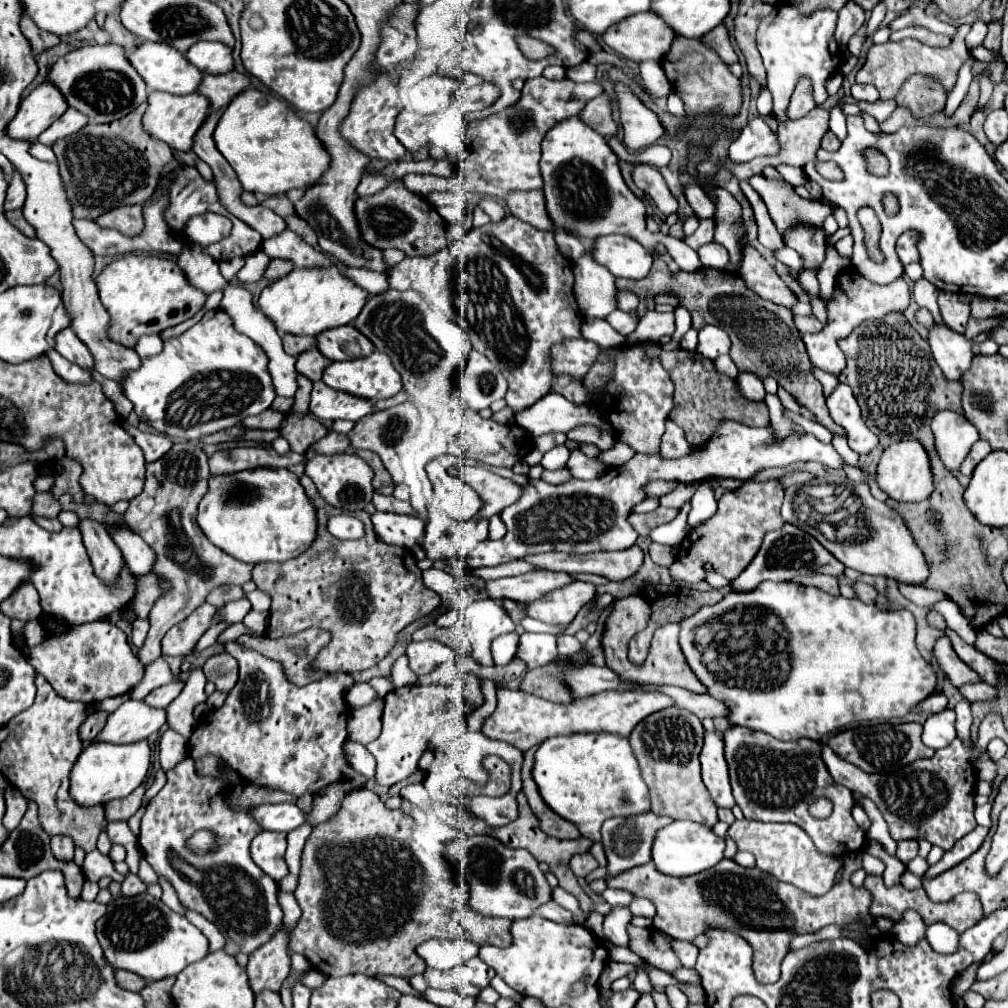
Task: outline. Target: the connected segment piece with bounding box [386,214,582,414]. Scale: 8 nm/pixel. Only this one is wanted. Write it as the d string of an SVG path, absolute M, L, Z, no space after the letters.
M506 214L500 222L488 222L480 228L474 226L462 240L452 242L448 248L432 256L404 258L400 264L388 268L386 276L390 288L420 292L424 300L438 306L446 316L464 328L472 340L474 350L480 350L506 376L506 404L514 410L514 414L536 404L536 400L550 392L550 346L564 338L582 336L582 314L572 294L572 264L560 252L554 240L554 232L536 230L512 214Z

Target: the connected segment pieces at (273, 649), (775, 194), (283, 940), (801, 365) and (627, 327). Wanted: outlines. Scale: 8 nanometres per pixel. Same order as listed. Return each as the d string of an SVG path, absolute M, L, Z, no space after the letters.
M310 628L310 630L302 630L302 632L294 634L294 636L282 636L282 638L276 638L276 640L274 640L274 638L268 638L266 634L264 634L264 636L248 636L248 634L244 634L244 636L240 636L236 642L238 642L240 646L248 646L248 648L260 652L262 656L266 656L266 658L270 658L270 660L280 662L282 668L284 668L286 678L288 678L290 682L294 682L294 684L308 684L308 682L316 682L318 678L326 678L326 676L328 676L328 672L310 668L312 662L314 662L314 658L316 658L316 654L330 642L330 634L324 632L324 630Z
M754 174L750 178L750 184L766 202L770 218L774 220L782 236L796 226L822 228L824 218L830 216L830 206L816 200L800 198L784 180L772 180L764 178L762 174Z
M284 928L272 938L272 942L260 946L250 954L248 978L254 992L264 988L280 990L284 978L290 974L290 954L288 954L288 936Z
M660 258L654 260L652 270L642 280L616 280L618 290L634 292L638 298L644 296L658 296L658 294L672 294L680 300L680 304L692 314L692 326L702 328L704 324L720 326L728 332L732 340L730 358L740 370L752 370L760 378L766 374L772 374L778 384L782 384L792 396L796 396L798 402L802 402L822 426L826 426L832 432L844 434L840 426L832 422L826 408L826 398L822 392L822 384L812 376L812 364L808 360L804 342L792 322L792 312L784 306L776 306L768 300L762 300L758 294L754 294L746 282L728 270L716 270L716 268L700 268L696 272L676 272L672 274L668 270L668 264Z
M616 310L616 312L612 312L608 320L610 320L612 328L614 328L618 334L622 334L624 338L626 338L626 336L630 336L630 334L634 332L636 324L638 324L638 318L636 318L636 316L632 316L632 314L626 314L626 312L622 312L622 310Z

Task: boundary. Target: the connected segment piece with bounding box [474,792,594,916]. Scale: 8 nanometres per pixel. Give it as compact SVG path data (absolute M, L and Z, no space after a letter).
M520 792L520 796L518 796L518 812L520 812L520 816L518 816L514 822L510 822L510 824L506 824L506 826L500 826L500 828L492 828L492 826L488 826L484 820L476 818L476 822L474 822L474 834L488 834L488 836L498 838L498 840L504 842L506 846L512 846L512 848L526 848L534 858L538 858L538 862L546 862L546 864L552 868L552 872L556 874L558 884L560 884L566 892L570 892L570 894L574 894L574 896L578 898L582 912L588 916L588 914L592 912L594 902L592 902L590 896L580 888L580 884L578 884L576 876L572 874L568 862L570 862L570 858L572 858L576 852L588 852L590 846L592 846L592 842L590 842L588 838L560 840L560 838L552 838L552 836L544 834L544 832L538 828L538 820L536 820L536 816L532 814L532 810L530 810L530 806L528 806L528 802L526 802L526 796L524 796L522 792Z

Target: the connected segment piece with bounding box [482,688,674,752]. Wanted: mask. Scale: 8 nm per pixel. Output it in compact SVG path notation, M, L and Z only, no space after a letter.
M498 688L496 690L498 706L496 710L484 720L482 732L488 738L512 742L518 750L528 752L532 746L542 744L546 738L554 736L566 736L574 732L608 732L608 734L620 734L630 736L634 726L644 720L646 716L670 708L674 702L672 698L658 694L658 692L642 692L642 690L628 690L628 692L600 692L588 698L578 698L576 702L564 706L548 702L540 696L526 694L522 690L512 688Z

